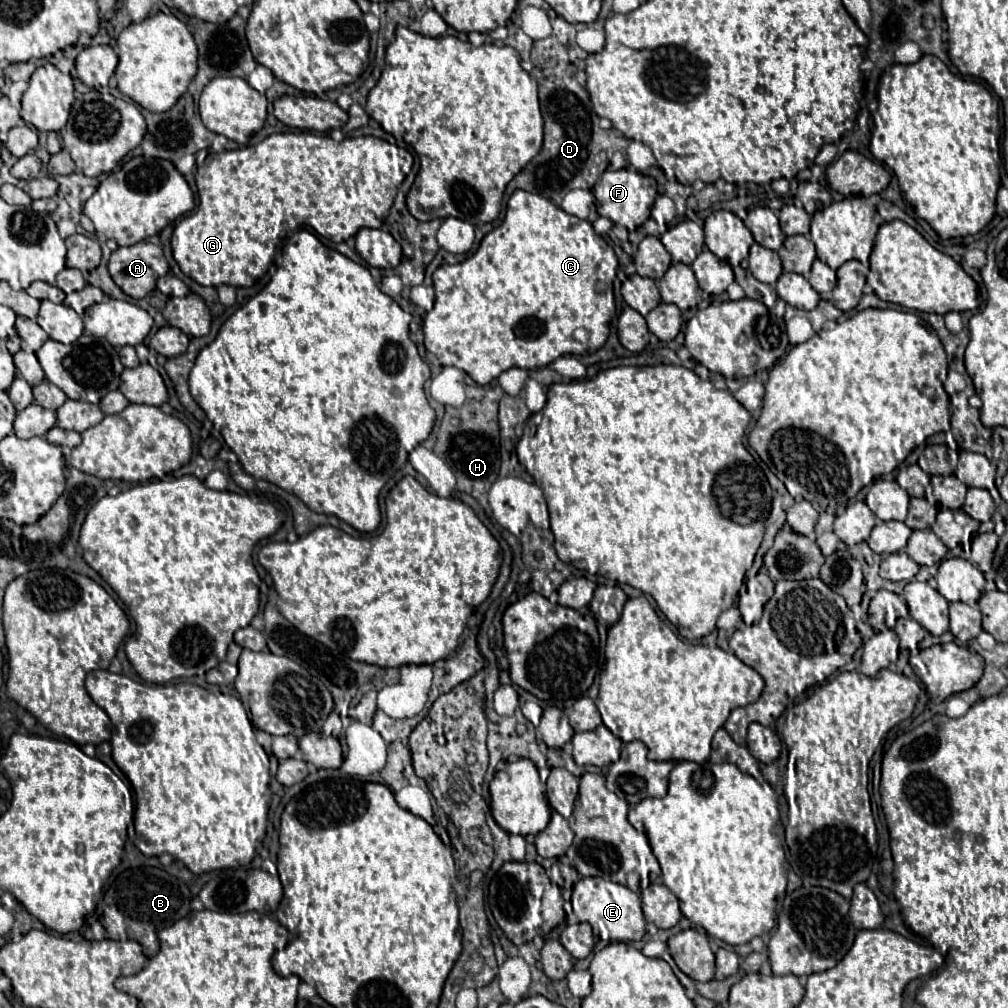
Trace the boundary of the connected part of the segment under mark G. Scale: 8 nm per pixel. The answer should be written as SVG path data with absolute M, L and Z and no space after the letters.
M313 132L271 134L257 146L211 152L195 174L199 206L173 230L173 258L181 272L201 286L217 288L229 284L249 288L265 276L289 230L311 228L323 238L345 242L361 228L381 228L389 216L397 186L410 173L412 165L413 157L406 149L385 140L363 136L345 138L337 144L329 136Z

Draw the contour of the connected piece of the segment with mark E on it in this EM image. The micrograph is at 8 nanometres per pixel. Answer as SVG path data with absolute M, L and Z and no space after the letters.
M581 878L571 896L571 905L579 922L589 922L595 932L601 934L601 940L607 942L637 942L645 934L645 916L641 898L623 884L609 882L603 878Z

